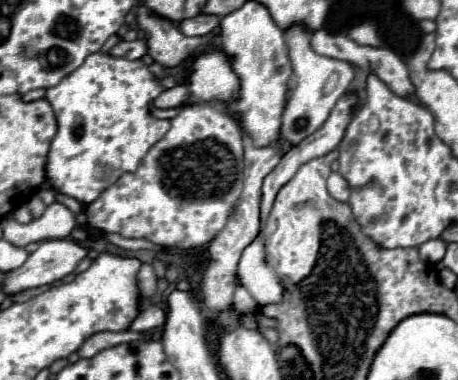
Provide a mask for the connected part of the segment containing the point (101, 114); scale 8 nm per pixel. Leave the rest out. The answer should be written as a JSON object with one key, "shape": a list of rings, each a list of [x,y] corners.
{"shape":[[[93,53],[81,67],[69,73],[59,85],[49,87],[45,99],[51,103],[57,117],[57,135],[51,141],[47,159],[47,177],[59,193],[77,199],[83,205],[93,203],[107,187],[111,187],[123,173],[135,171],[145,153],[169,131],[169,121],[157,121],[151,115],[153,99],[159,97],[163,87],[149,73],[141,61],[111,57],[107,53]]]}

